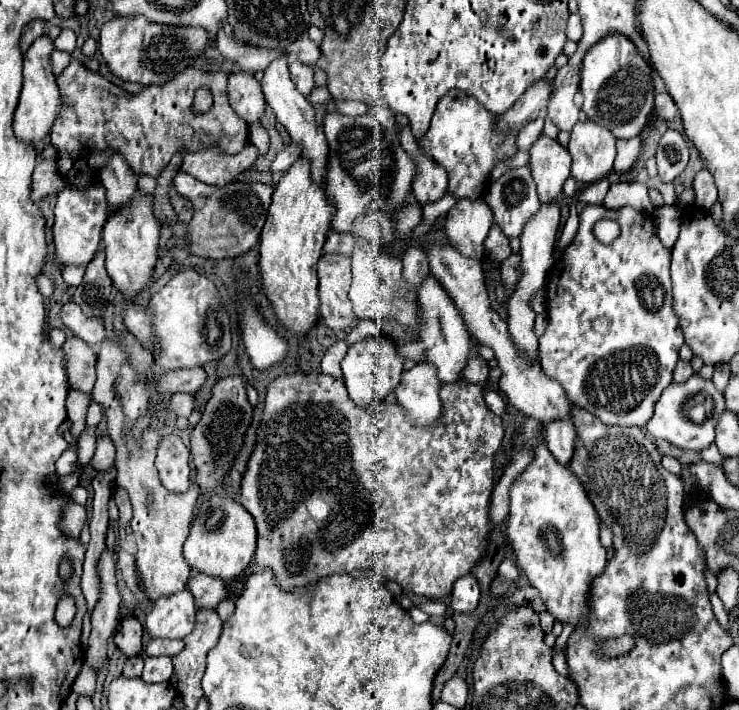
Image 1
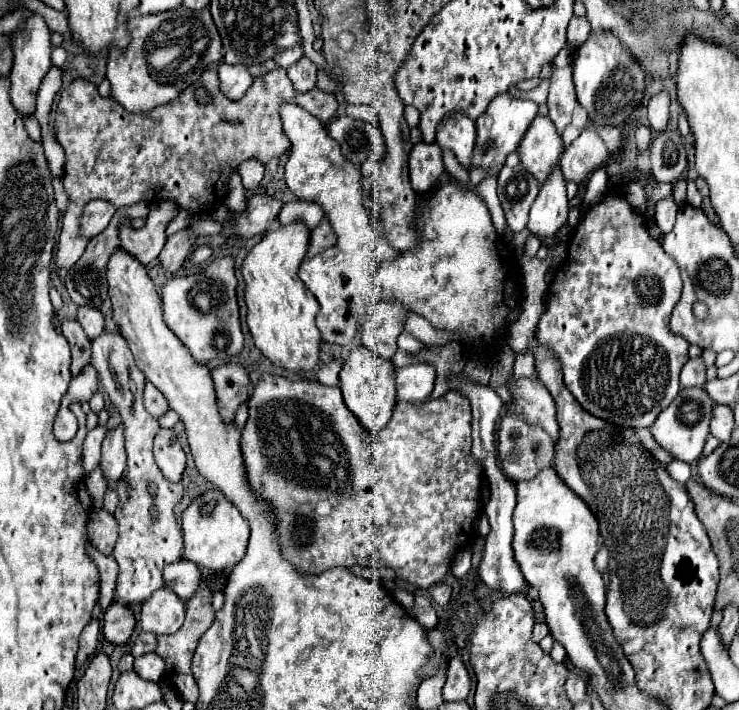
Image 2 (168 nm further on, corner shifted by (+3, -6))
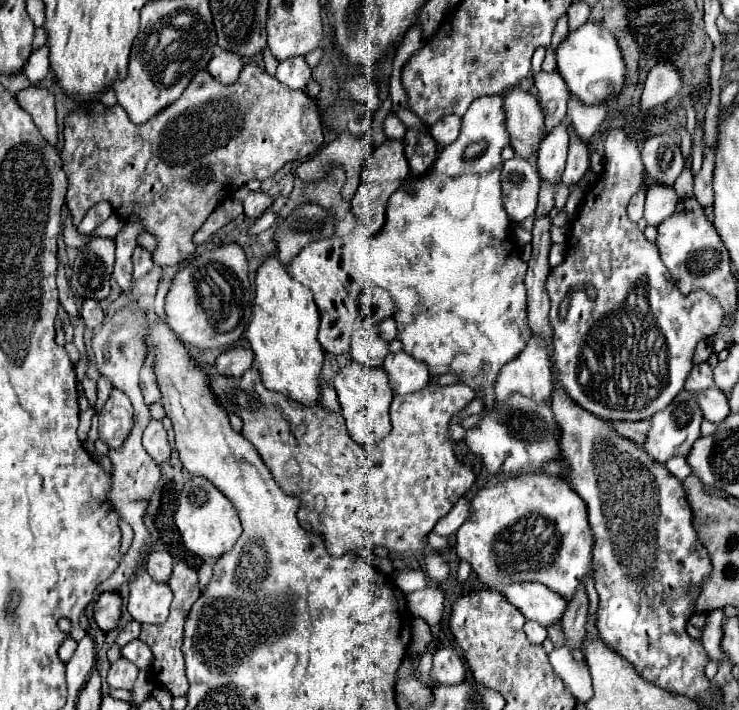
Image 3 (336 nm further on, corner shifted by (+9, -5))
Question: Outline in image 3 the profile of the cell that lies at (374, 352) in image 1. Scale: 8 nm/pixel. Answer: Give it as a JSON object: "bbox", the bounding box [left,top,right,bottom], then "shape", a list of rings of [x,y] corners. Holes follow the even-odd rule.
{"bbox":[333,362,393,446],"shape":[[[357,362],[347,364],[341,368],[341,372],[335,376],[333,382],[335,392],[339,394],[341,414],[347,422],[349,436],[361,444],[361,446],[377,446],[391,430],[391,418],[389,418],[389,406],[393,400],[393,392],[389,388],[389,380],[383,368],[365,368]]]}

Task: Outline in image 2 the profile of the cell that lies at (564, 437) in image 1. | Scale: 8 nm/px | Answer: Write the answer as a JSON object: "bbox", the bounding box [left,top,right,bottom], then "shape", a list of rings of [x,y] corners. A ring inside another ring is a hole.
{"bbox":[509,379,559,443],"shape":[[[511,379],[509,409],[523,413],[529,423],[545,429],[553,443],[559,439],[559,423],[555,417],[555,401],[539,379]]]}

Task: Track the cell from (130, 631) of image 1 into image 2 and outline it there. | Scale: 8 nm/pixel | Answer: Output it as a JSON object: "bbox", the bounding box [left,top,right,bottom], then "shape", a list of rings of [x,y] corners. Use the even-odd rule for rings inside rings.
{"bbox":[103,603,135,645],"shape":[[[111,603],[103,619],[103,637],[113,645],[127,645],[135,629],[135,617],[123,603]]]}

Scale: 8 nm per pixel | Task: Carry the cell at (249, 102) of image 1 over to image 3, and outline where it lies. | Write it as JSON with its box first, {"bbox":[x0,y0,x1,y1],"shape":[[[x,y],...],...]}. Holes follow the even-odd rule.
{"bbox":[207,50,243,84],"shape":[[[219,50],[219,52],[215,52],[215,56],[211,58],[207,68],[215,80],[219,80],[223,84],[233,84],[239,78],[239,72],[243,68],[243,60],[241,60],[241,56],[233,54],[233,52]]]}

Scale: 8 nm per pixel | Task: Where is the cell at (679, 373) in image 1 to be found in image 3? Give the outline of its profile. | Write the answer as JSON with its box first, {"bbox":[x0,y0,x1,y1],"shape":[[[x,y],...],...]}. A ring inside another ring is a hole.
{"bbox":[685,362,713,392],"shape":[[[707,362],[703,364],[697,364],[693,366],[687,382],[685,382],[685,390],[689,392],[701,392],[701,390],[707,390],[713,386],[713,372],[711,372],[711,366]]]}

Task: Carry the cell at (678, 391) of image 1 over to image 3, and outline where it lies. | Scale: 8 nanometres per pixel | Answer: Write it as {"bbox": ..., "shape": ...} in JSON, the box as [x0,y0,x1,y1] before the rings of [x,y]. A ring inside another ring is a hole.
{"bbox":[643,392,703,464],"shape":[[[679,392],[677,398],[661,412],[653,414],[651,416],[651,428],[647,432],[647,440],[643,444],[645,452],[659,464],[665,464],[669,458],[673,456],[687,456],[693,442],[701,436],[699,432],[699,426],[701,426],[701,420],[703,420],[703,414],[701,414],[701,408],[697,404],[697,398],[693,392]]]}

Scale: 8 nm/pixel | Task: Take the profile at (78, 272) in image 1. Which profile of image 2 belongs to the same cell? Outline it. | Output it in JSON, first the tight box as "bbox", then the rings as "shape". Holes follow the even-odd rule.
{"bbox":[55,67,337,269],"shape":[[[281,67],[257,77],[253,87],[247,91],[247,95],[241,101],[229,101],[219,91],[217,71],[207,69],[199,77],[199,81],[195,85],[189,85],[175,101],[159,105],[159,107],[155,107],[147,113],[139,113],[139,115],[133,111],[127,111],[113,97],[101,97],[97,93],[97,85],[93,85],[91,81],[75,79],[67,89],[61,91],[57,111],[55,111],[55,137],[67,153],[63,187],[69,197],[67,211],[63,213],[63,227],[61,227],[61,237],[59,237],[59,245],[57,245],[55,267],[71,269],[77,263],[77,259],[83,255],[87,243],[85,243],[85,239],[79,237],[79,213],[81,213],[83,205],[91,199],[107,199],[117,209],[135,205],[139,201],[157,203],[161,199],[173,199],[173,201],[177,201],[177,205],[181,209],[195,209],[199,213],[219,207],[221,199],[225,197],[227,179],[233,171],[237,171],[241,161],[259,159],[261,163],[267,163],[289,149],[289,139],[283,133],[281,119],[279,119],[281,101],[297,103],[299,107],[307,109],[311,115],[315,115],[323,123],[329,121],[337,111],[335,95],[325,93],[317,87],[307,93],[295,91],[287,77],[287,71]],[[199,85],[205,85],[205,89],[211,93],[213,101],[209,105],[199,105],[195,101],[193,91]]]}

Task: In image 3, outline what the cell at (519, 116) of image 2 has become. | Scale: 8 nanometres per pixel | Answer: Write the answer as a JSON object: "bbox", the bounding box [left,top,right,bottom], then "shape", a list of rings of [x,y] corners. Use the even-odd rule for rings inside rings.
{"bbox":[369,96,531,402],"shape":[[[485,96],[485,98],[477,98],[473,102],[473,106],[469,106],[469,110],[463,114],[461,118],[461,134],[457,138],[457,142],[443,146],[437,162],[431,166],[431,170],[427,170],[425,176],[413,180],[411,184],[403,184],[401,190],[397,190],[393,194],[393,198],[389,198],[387,204],[387,216],[385,216],[385,224],[381,228],[381,232],[377,232],[369,244],[371,244],[371,262],[369,262],[369,276],[371,282],[375,282],[377,286],[389,290],[393,302],[395,302],[395,322],[397,322],[397,338],[403,344],[403,350],[409,352],[413,358],[425,362],[429,366],[429,374],[431,378],[437,378],[441,374],[453,372],[461,378],[463,384],[471,386],[477,394],[483,392],[483,398],[487,398],[485,402],[493,400],[493,386],[497,380],[497,374],[501,372],[501,368],[511,362],[513,358],[517,358],[517,354],[525,348],[525,342],[531,338],[529,334],[529,324],[525,322],[525,306],[527,306],[527,296],[525,296],[525,272],[527,272],[527,264],[521,260],[521,252],[515,252],[515,242],[511,236],[507,236],[509,228],[511,228],[511,220],[507,216],[507,210],[501,202],[501,166],[503,166],[503,158],[501,158],[501,150],[509,144],[509,134],[505,130],[505,112],[503,112],[503,96]]]}

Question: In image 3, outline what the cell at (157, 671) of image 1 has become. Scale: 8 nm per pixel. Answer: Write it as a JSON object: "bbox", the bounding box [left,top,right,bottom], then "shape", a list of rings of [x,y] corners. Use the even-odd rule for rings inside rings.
{"bbox":[121,640,153,670],"shape":[[[133,640],[133,642],[125,644],[121,648],[121,654],[123,654],[123,658],[131,660],[139,670],[149,668],[153,662],[153,654],[151,654],[149,646],[145,646],[145,642],[141,642],[141,640]]]}

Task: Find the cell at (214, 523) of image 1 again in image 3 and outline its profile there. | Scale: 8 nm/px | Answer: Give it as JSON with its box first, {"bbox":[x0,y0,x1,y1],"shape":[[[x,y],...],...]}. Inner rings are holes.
{"bbox":[175,476,241,558],"shape":[[[193,476],[189,482],[183,484],[175,524],[183,536],[185,546],[201,558],[219,558],[221,554],[229,552],[241,536],[241,522],[233,502],[223,492],[219,492],[207,478],[201,476]]]}

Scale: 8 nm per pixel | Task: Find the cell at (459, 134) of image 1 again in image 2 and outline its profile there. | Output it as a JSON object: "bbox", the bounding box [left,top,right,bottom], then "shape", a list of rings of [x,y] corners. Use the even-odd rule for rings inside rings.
{"bbox":[435,111,475,169],"shape":[[[455,111],[455,115],[447,115],[443,123],[437,127],[435,143],[443,151],[453,151],[459,165],[463,169],[471,169],[471,155],[475,147],[475,121],[467,119],[461,111]]]}

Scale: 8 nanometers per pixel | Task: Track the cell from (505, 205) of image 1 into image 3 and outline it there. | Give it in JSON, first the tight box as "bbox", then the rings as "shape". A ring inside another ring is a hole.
{"bbox":[503,158,539,222],"shape":[[[511,158],[503,164],[503,204],[513,222],[521,222],[537,208],[539,178],[537,168],[525,158]]]}

